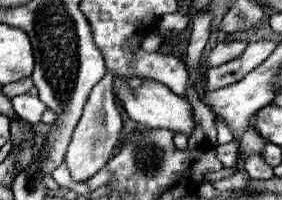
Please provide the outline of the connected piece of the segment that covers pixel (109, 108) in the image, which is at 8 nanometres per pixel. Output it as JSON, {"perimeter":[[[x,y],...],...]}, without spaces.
{"perimeter":[[[107,72],[97,82],[97,86],[93,86],[93,90],[89,94],[89,100],[87,100],[87,104],[83,108],[83,116],[81,116],[77,128],[75,128],[73,140],[71,140],[69,148],[67,148],[65,162],[67,162],[69,170],[71,170],[71,178],[77,180],[77,182],[85,182],[93,174],[97,174],[107,164],[107,160],[115,154],[115,148],[119,146],[119,138],[121,138],[121,116],[119,116],[119,110],[115,106],[113,78],[115,78],[115,74],[113,72]]]}

